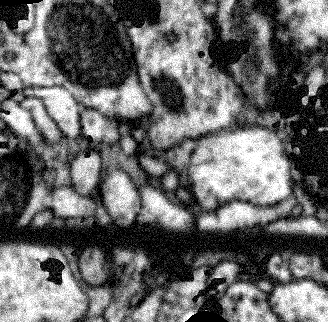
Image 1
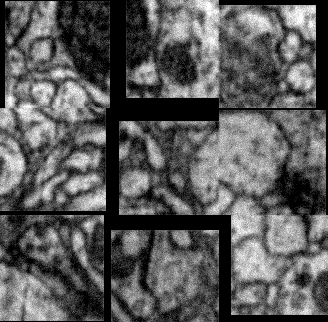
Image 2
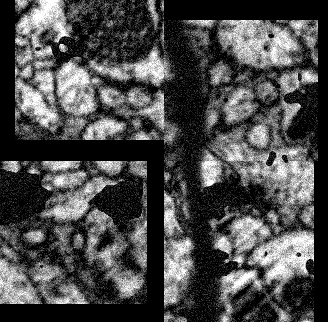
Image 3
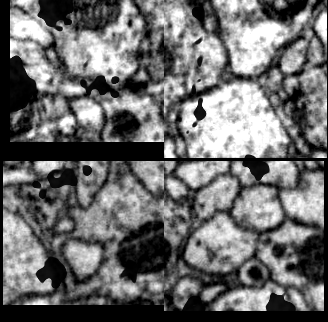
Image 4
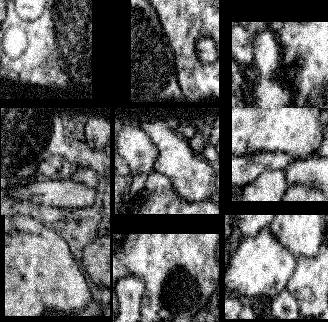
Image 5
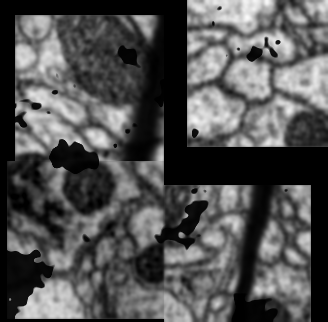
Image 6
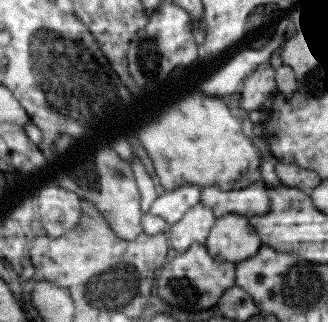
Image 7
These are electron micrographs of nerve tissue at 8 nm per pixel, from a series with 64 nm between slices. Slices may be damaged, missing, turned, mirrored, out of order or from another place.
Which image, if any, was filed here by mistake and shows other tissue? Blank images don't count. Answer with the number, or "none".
none

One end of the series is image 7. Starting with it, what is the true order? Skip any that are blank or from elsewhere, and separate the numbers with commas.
7, 4, 6, 5, 1, 3, 2

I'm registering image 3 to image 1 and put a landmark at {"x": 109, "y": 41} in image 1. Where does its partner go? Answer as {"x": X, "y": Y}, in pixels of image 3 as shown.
{"x": 132, "y": 5}

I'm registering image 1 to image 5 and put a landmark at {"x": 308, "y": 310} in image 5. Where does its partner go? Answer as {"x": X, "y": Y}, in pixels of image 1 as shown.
{"x": 300, "y": 273}

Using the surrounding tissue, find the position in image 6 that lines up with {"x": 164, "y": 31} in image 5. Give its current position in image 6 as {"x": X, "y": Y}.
{"x": 141, "y": 32}

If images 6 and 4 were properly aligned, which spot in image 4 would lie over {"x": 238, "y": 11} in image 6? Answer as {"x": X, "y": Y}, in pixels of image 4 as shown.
{"x": 249, "y": 144}

